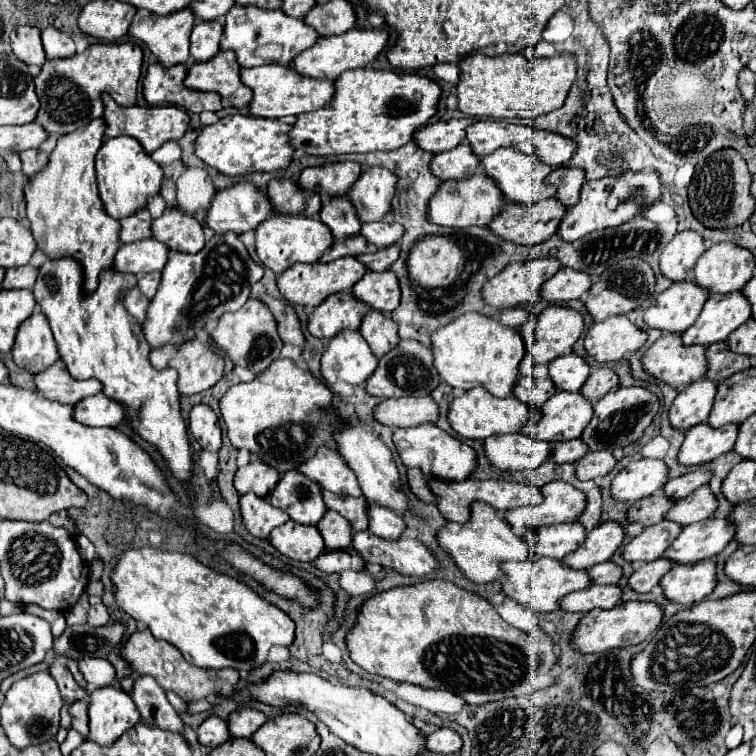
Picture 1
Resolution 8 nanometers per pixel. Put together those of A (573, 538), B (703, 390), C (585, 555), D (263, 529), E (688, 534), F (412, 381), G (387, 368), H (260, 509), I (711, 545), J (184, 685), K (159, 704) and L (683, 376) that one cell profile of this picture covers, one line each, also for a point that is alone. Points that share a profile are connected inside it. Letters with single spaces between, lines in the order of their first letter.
A
B
C
D H
E I
F G
J
K
L

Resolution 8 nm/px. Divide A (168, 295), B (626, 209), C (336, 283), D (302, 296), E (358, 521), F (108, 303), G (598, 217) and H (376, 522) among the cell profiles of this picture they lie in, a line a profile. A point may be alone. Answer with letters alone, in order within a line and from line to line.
A
B G
C D
E
F
H

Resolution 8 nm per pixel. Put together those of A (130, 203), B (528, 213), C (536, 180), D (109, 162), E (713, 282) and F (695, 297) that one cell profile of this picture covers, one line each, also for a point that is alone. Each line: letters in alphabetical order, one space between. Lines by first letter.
A D
B
C
E
F

